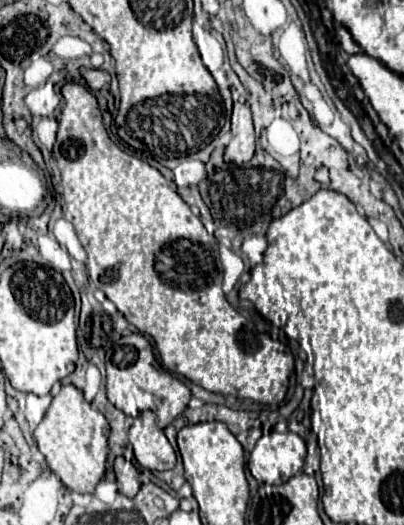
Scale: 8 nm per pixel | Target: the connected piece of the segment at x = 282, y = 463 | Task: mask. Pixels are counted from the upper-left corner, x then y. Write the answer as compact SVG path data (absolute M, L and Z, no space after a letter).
M270 432L270 434L264 434L254 450L250 452L250 458L248 458L248 470L250 474L258 480L258 484L284 484L288 482L294 474L298 474L304 466L304 460L306 460L306 442L294 434L294 432Z

